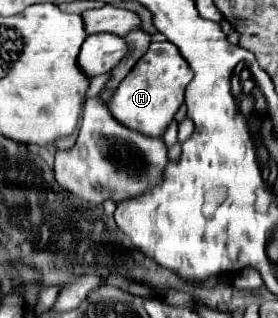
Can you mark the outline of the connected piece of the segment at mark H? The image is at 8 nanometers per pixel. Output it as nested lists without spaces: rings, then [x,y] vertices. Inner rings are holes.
[[[151,43],[145,55],[135,63],[131,73],[115,90],[108,108],[118,121],[129,129],[137,129],[147,137],[163,137],[165,129],[173,121],[173,115],[183,103],[183,93],[191,77],[193,73],[187,61],[173,43]]]

